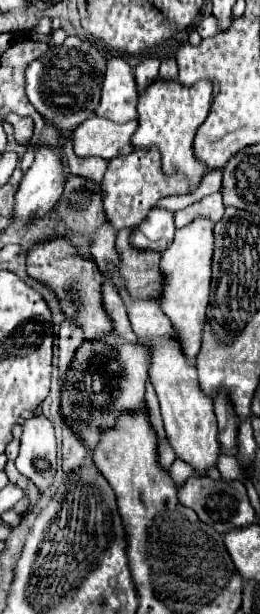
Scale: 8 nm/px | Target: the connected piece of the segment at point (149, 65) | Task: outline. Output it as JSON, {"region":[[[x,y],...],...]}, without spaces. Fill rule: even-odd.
{"region":[[[144,59],[134,75],[136,75],[136,85],[138,85],[138,93],[144,93],[146,87],[150,87],[150,83],[158,77],[158,67],[160,67],[160,61],[158,59]]]}

